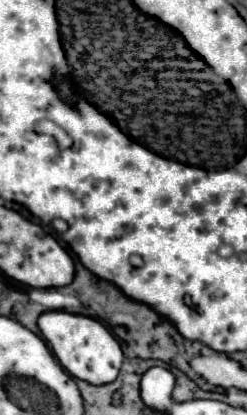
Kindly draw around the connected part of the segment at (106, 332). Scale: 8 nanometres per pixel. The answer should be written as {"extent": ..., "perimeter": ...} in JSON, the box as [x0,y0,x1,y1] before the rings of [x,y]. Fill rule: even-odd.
{"extent":[39,311,124,385],"perimeter":[[[47,311],[39,317],[39,329],[59,363],[73,377],[91,385],[103,385],[117,378],[124,360],[122,349],[111,330],[97,319],[65,311]]]}

